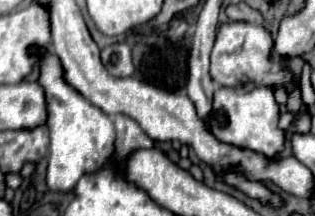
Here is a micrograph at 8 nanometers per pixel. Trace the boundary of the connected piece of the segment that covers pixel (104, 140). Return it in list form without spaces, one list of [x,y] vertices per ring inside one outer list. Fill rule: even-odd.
[[[47,53],[43,57],[39,83],[45,89],[47,111],[49,111],[47,127],[49,127],[50,143],[46,154],[45,181],[51,191],[71,191],[83,173],[91,173],[99,169],[111,157],[115,143],[113,119],[105,115],[99,107],[91,105],[81,93],[77,93],[65,83],[61,63],[55,55]]]

